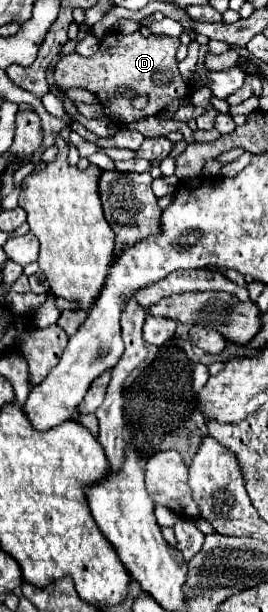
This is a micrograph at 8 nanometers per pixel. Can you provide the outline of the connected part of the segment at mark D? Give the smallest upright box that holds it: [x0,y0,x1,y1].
[55,31,189,125]

